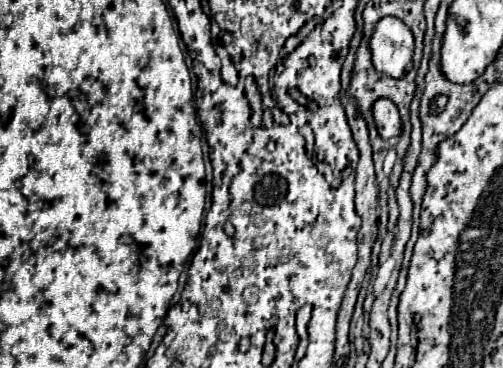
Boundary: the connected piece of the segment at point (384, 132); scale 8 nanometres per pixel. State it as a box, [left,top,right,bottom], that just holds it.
[372,99,400,141]

